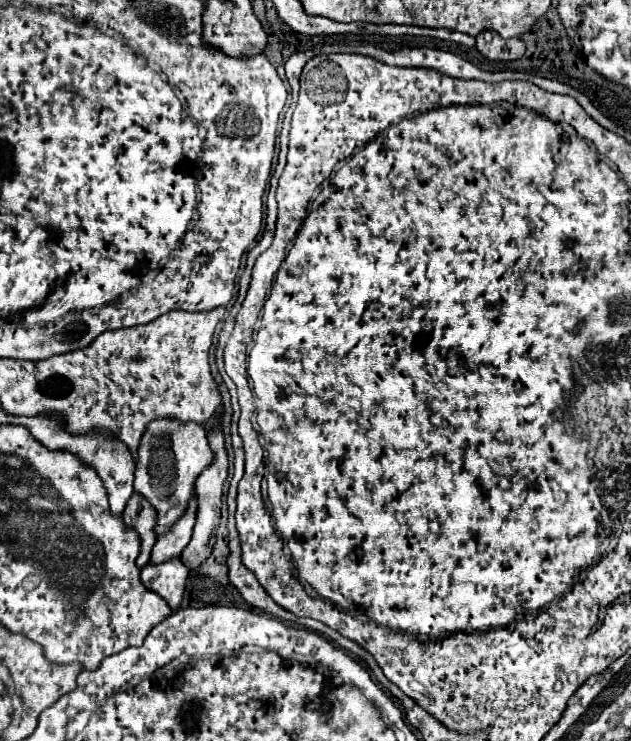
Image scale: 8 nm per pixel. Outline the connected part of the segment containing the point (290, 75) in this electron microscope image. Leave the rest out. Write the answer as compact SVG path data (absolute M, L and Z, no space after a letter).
M316 50L296 52L296 54L292 54L292 56L286 60L286 64L284 64L284 68L286 68L286 78L288 78L288 84L290 84L290 88L292 88L292 106L294 106L296 98L298 98L298 78L300 78L302 66L304 66L314 54L318 54L318 52L316 52Z

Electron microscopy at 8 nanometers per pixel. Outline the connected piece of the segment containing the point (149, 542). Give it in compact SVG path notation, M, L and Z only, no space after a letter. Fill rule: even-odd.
M134 492L128 500L128 506L122 512L122 516L126 518L124 522L140 534L142 546L140 546L140 556L138 556L136 564L142 568L150 560L150 548L156 544L154 526L156 526L156 520L158 520L158 512L142 494Z

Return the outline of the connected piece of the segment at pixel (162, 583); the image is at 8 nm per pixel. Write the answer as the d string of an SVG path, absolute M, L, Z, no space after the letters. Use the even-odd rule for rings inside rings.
M166 560L162 564L146 564L142 568L140 580L146 588L152 588L156 594L160 594L172 610L178 610L182 602L182 592L186 586L188 568L182 564L182 560Z

